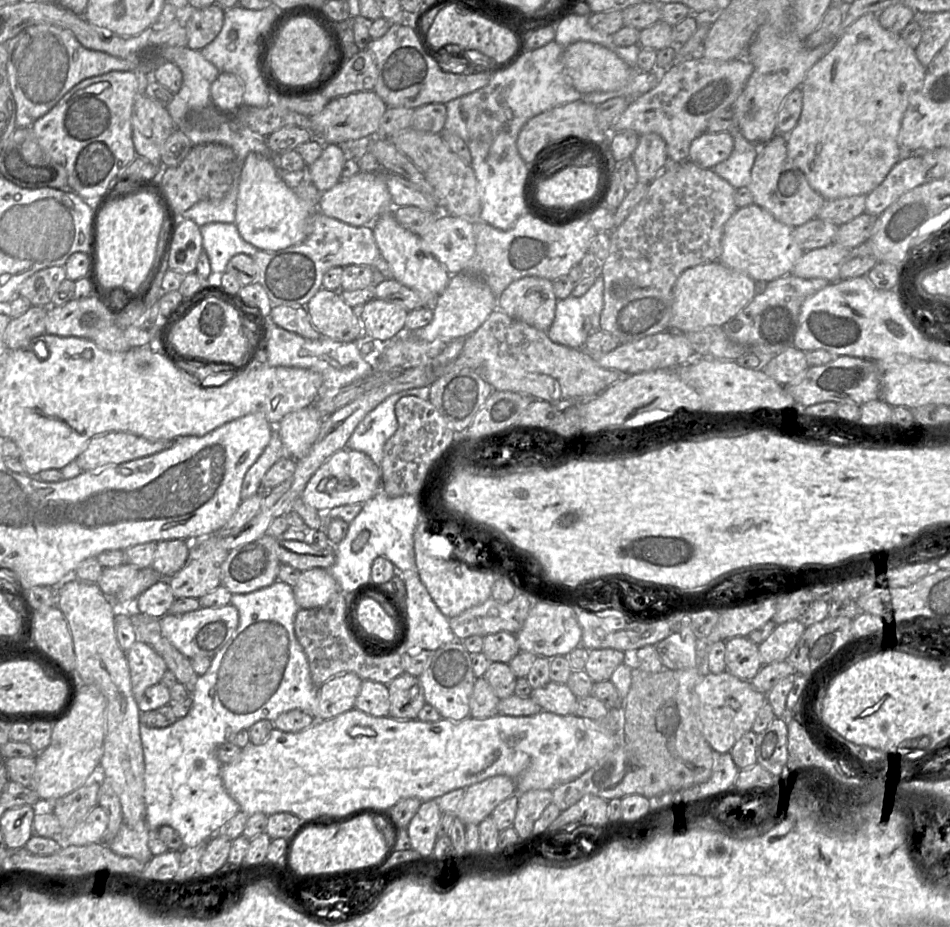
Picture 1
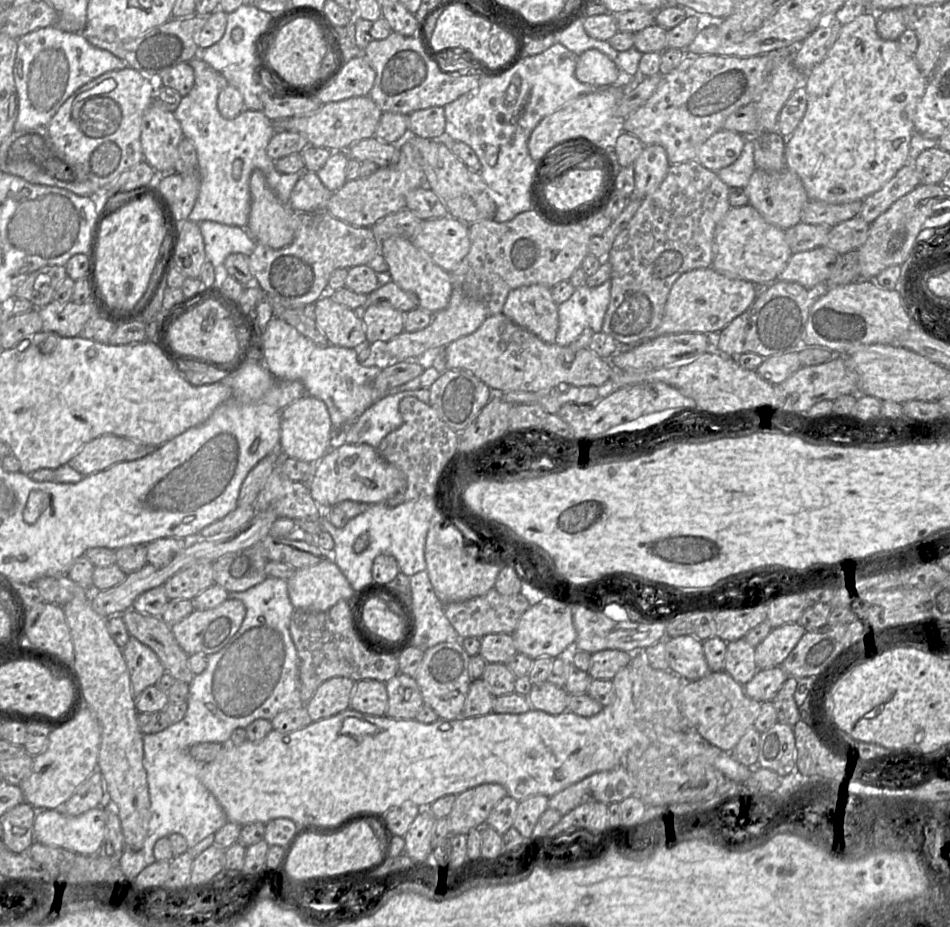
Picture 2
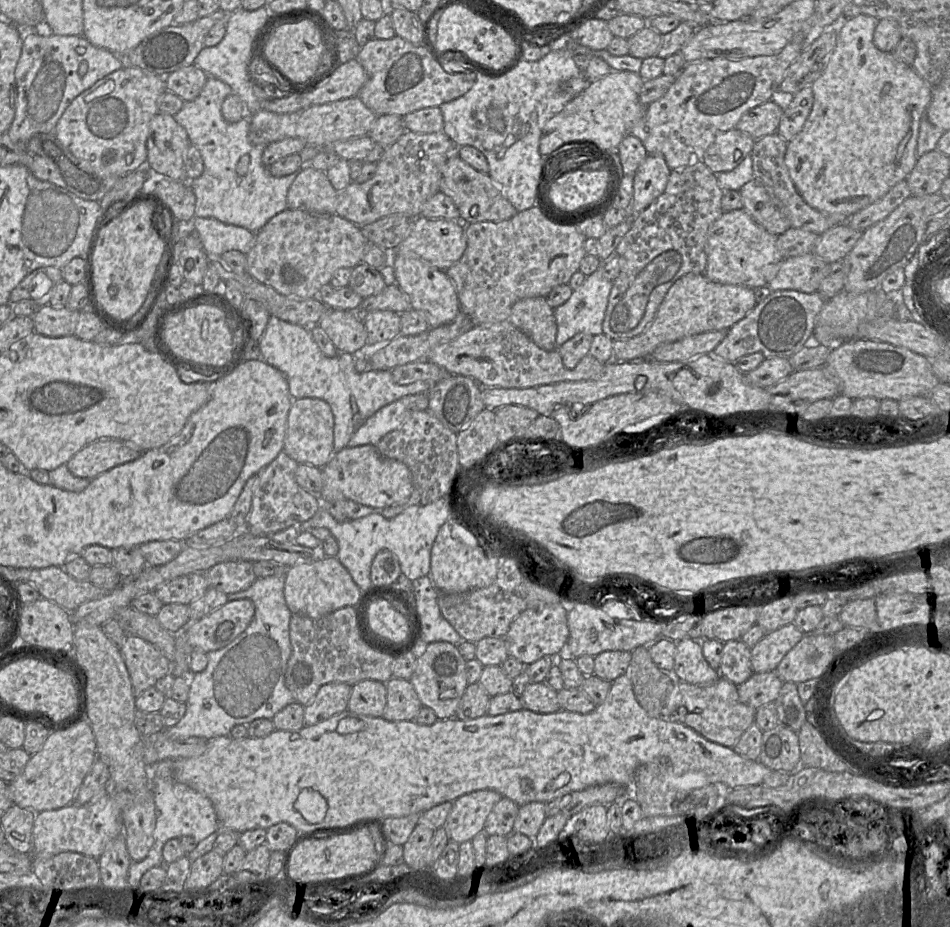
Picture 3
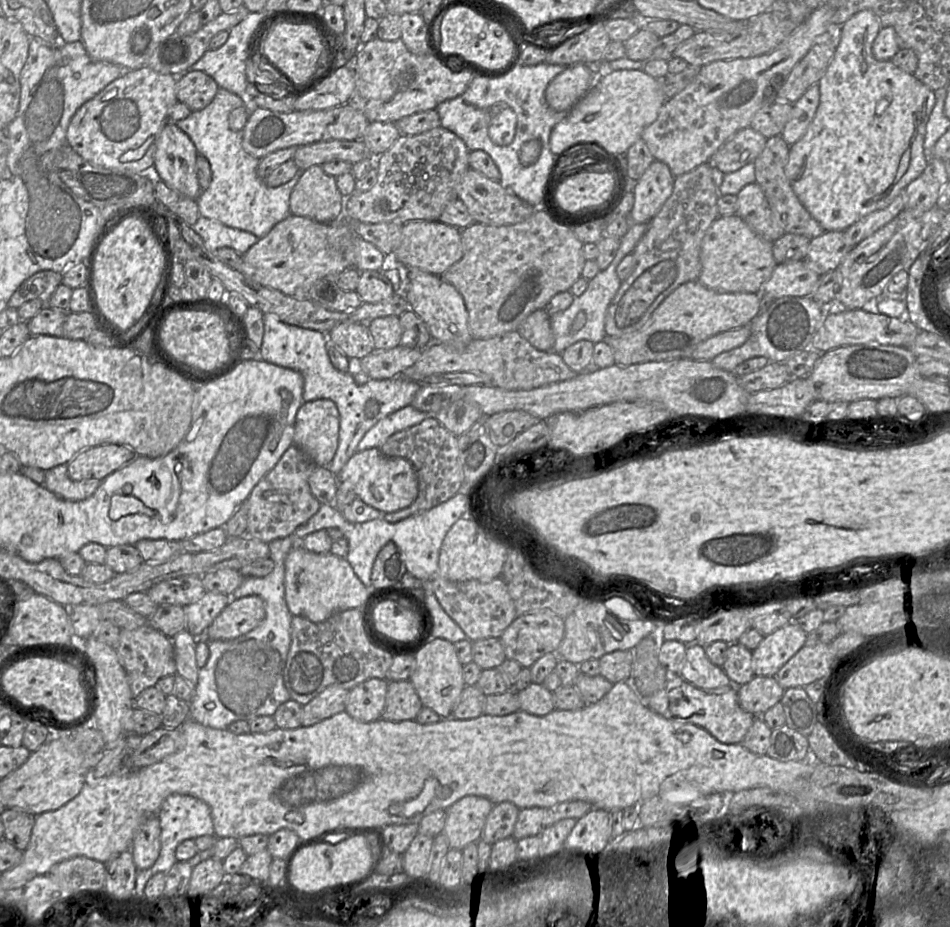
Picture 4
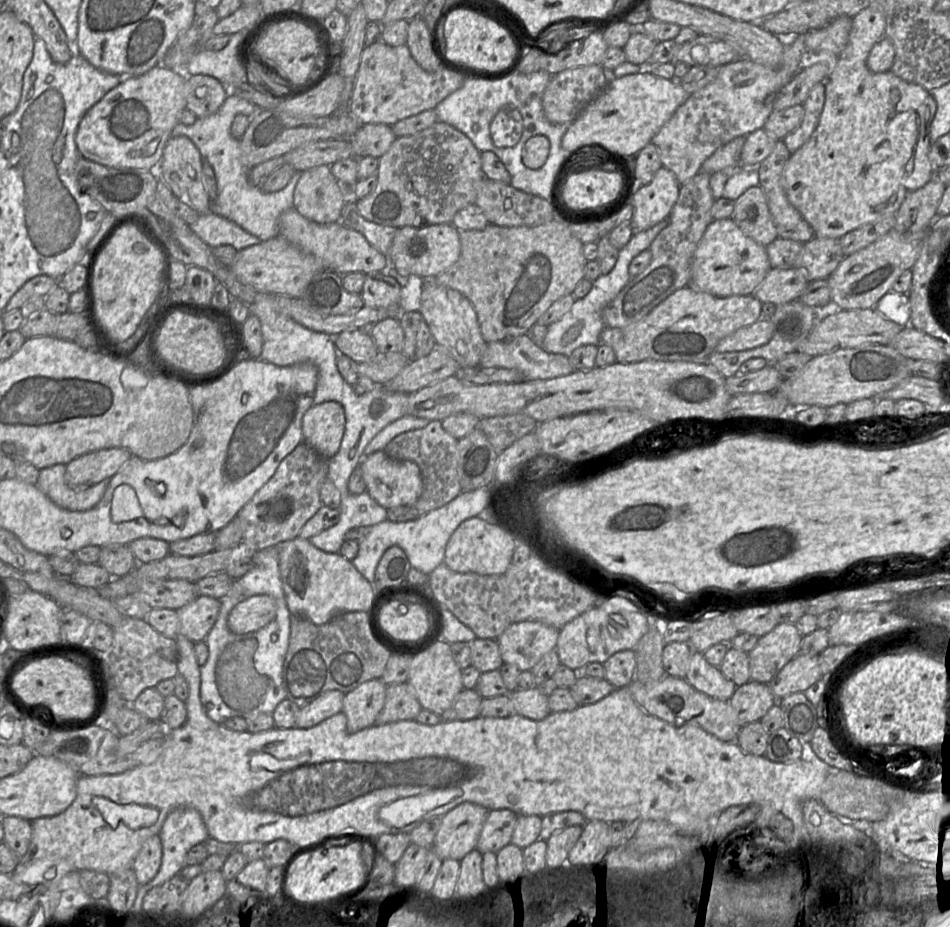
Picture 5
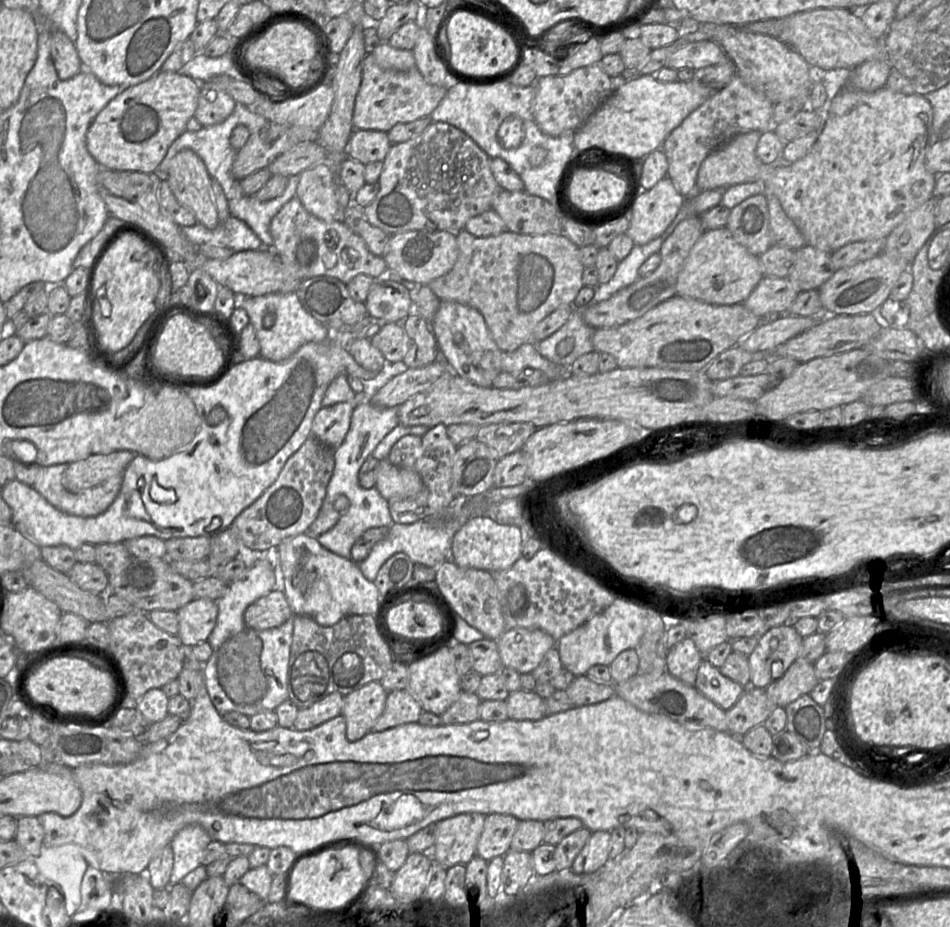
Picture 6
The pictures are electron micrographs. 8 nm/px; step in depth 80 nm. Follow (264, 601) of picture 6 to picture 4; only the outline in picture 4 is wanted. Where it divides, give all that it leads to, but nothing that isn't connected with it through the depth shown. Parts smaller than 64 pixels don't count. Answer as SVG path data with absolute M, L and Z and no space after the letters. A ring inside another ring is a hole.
M257 595L245 596L240 599L231 598L228 605L221 611L221 613L214 619L211 625L207 628L204 637L198 639L205 639L207 641L228 641L236 639L260 625L265 618L265 614L265 603L263 599Z

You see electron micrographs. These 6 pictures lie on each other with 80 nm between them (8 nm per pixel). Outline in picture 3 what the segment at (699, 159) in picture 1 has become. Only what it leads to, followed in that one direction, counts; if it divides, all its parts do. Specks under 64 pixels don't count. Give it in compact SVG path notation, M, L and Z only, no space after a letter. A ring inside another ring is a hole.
M733 128L718 135L706 149L702 162L713 172L733 170L752 152L755 139Z

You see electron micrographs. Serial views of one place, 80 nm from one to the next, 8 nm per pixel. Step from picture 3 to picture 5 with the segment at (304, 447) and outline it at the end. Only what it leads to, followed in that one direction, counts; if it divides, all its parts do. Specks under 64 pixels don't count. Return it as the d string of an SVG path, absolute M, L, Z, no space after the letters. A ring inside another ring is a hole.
M336 401L312 405L302 418L303 442L326 459L338 451L345 431L345 412Z

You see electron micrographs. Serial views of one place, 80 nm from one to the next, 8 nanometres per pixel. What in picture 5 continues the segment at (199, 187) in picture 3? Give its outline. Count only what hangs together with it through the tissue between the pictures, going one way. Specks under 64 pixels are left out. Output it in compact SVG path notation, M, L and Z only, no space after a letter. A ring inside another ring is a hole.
M230 93L217 112L197 118L192 125L178 123L172 130L171 137L188 137L213 168L217 181L217 198L211 202L211 213L236 223L248 233L264 241L279 234L278 218L285 210L293 207L294 189L303 171L296 171L288 184L276 192L266 193L249 182L251 169L244 165L240 140L231 135L230 127L236 115L252 117L258 109L261 108Z

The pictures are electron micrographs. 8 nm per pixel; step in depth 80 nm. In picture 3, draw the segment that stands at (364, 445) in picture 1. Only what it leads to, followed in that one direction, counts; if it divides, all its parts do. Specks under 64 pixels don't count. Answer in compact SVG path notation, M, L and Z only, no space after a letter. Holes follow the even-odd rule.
M427 393L407 395L392 402L369 417L349 440L349 447L362 445L376 446L380 439L398 429L413 411L428 410Z

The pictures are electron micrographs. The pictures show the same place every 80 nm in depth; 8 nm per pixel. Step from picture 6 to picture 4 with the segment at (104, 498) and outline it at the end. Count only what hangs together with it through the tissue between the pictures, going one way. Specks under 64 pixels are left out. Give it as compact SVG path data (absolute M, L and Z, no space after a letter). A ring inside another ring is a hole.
M61 464L45 471L44 487L61 499L81 501L97 490L101 480L74 481L68 475L68 465Z

